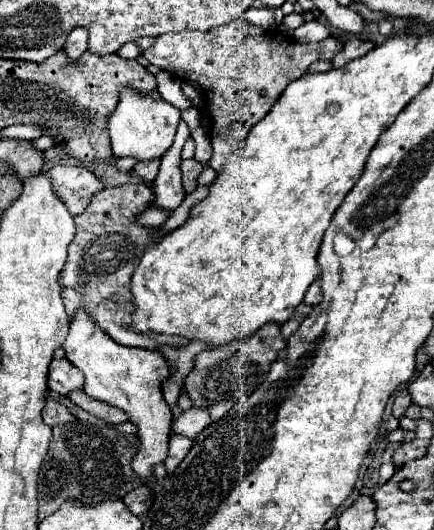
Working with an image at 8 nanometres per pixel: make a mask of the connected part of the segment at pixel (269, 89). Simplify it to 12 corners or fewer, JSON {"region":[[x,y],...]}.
{"region":[[248,21],[154,37],[142,53],[206,89],[210,167],[310,63],[342,49],[302,45]]}

